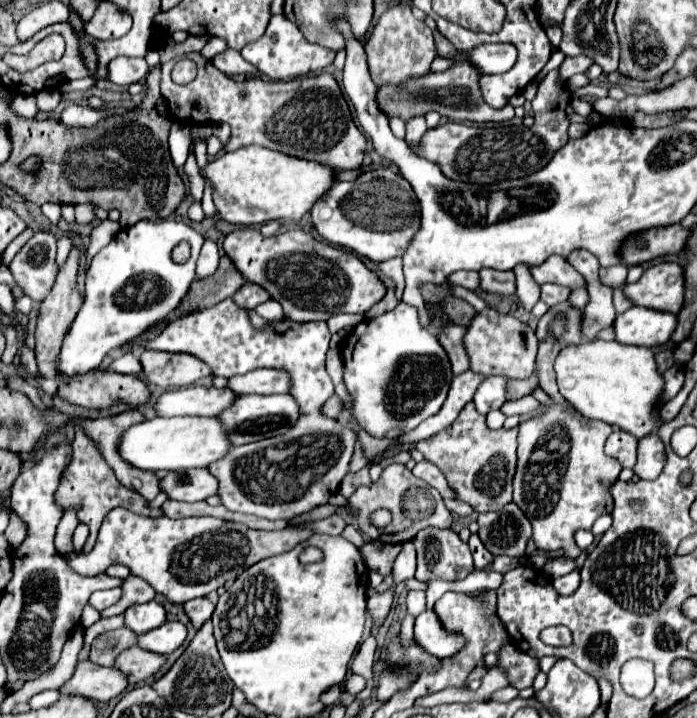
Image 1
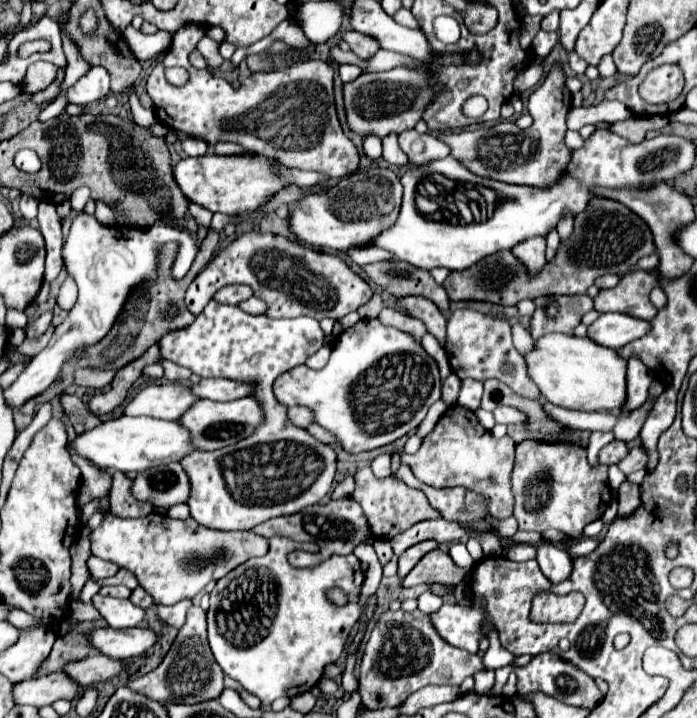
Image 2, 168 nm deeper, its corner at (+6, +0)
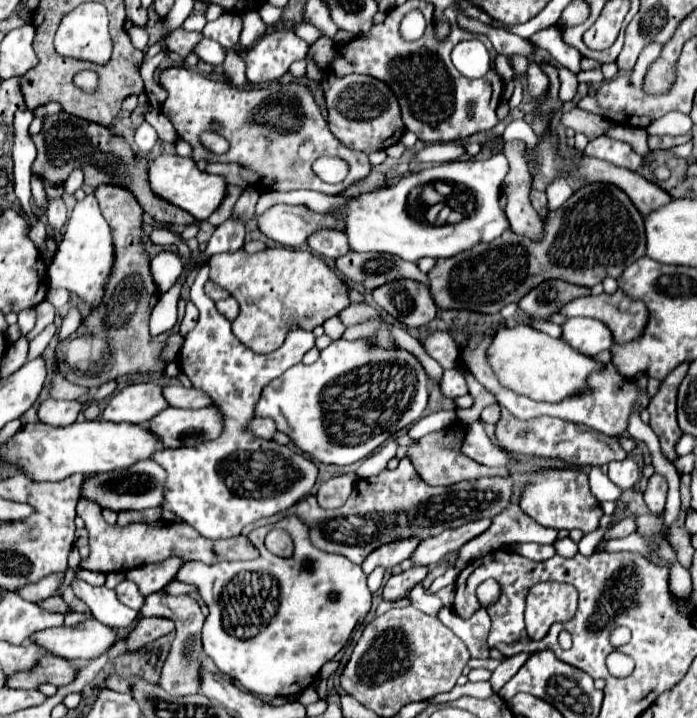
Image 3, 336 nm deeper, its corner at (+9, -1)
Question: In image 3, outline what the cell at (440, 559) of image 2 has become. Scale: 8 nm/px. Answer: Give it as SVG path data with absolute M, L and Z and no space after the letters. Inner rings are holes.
M415 566L411 570L401 572L401 574L393 574L383 588L383 600L397 602L397 600L405 598L411 592L411 588L415 584L419 584L427 574L429 574L427 566Z

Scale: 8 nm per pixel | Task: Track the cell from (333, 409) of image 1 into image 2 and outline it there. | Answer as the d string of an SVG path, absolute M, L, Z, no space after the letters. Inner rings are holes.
M290 407L290 413L288 413L290 421L296 423L298 427L310 427L314 421L314 415L310 413L310 409L306 407Z

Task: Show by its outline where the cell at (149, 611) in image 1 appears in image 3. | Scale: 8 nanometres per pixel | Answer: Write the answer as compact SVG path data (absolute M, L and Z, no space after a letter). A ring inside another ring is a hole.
M75 578L71 588L75 596L91 608L93 618L109 628L125 628L137 618L137 612L121 604L115 590L109 590L107 586L91 586L85 580Z

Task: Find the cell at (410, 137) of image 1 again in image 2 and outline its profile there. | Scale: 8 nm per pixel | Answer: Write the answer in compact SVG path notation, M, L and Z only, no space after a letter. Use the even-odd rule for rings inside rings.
M416 129L402 131L398 135L398 143L408 155L410 165L426 165L434 159L442 159L448 155L448 145L438 141L434 135L418 133Z

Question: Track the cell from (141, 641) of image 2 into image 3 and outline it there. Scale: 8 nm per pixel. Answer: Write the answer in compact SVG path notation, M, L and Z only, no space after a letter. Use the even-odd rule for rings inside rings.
M91 618L71 628L59 626L51 630L39 630L29 636L29 642L39 644L39 648L59 658L91 660L113 646L115 632Z

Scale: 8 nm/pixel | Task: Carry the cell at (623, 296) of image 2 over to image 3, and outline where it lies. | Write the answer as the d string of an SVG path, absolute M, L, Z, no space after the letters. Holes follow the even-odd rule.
M621 290L615 294L599 294L599 296L583 296L571 300L559 314L573 318L595 318L601 320L613 334L615 344L627 344L643 334L647 324L647 308L639 300L627 298Z

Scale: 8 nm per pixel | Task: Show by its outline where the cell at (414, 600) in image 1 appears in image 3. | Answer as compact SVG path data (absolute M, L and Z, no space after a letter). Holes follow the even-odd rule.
M443 608L439 614L439 620L451 628L467 646L467 650L471 652L473 658L481 658L487 660L489 656L489 644L487 644L487 636L489 636L489 628L491 628L491 618L487 614L485 608L479 608L471 618L463 620L459 618L453 608Z

